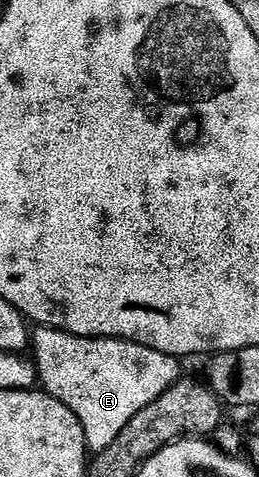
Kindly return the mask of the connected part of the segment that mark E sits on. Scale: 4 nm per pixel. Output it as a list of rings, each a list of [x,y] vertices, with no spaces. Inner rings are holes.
[[[36,327],[31,334],[31,352],[35,354],[40,385],[44,393],[67,405],[83,424],[86,449],[100,454],[115,442],[123,428],[142,411],[151,400],[159,400],[167,388],[171,388],[182,377],[182,363],[172,354],[164,354],[150,346],[123,341],[120,338],[87,338],[75,336],[65,330]]]

